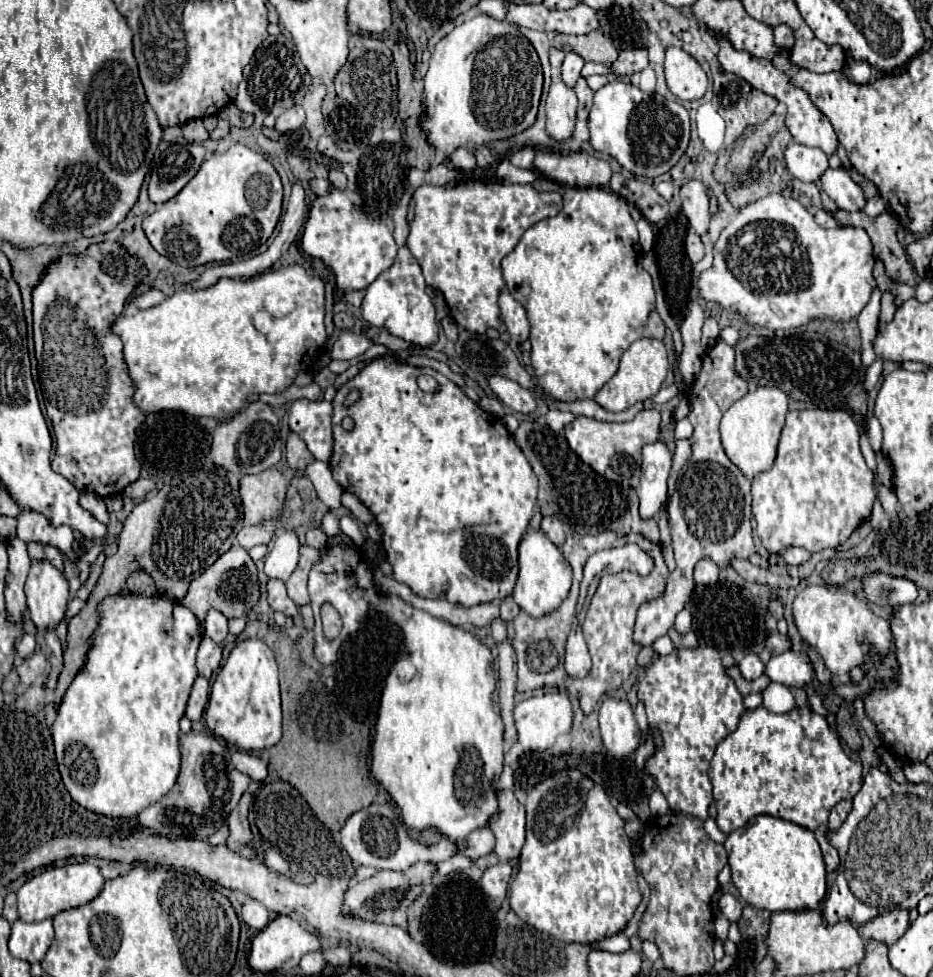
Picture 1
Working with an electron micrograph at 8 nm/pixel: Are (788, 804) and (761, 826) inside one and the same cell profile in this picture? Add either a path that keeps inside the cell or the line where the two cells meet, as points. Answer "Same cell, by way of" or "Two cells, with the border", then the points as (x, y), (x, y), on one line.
Two cells, with the border (727, 836), (732, 831), (744, 827), (748, 821), (755, 819), (758, 815), (772, 815), (772, 817), (787, 819), (815, 833), (822, 850), (827, 872)

